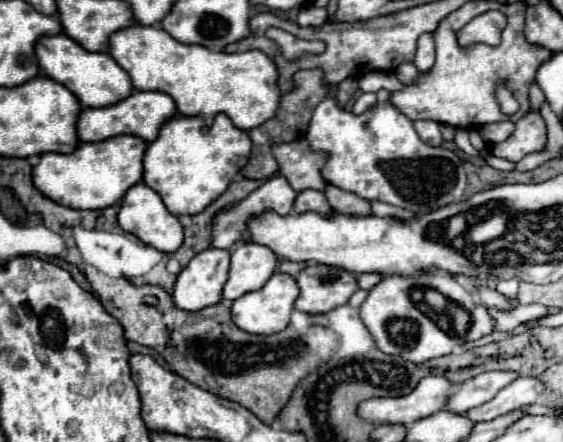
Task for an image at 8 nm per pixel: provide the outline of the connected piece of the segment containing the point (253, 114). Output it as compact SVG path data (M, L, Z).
M138 24L114 32L108 54L128 72L136 90L170 94L182 116L210 116L212 122L216 114L224 112L236 128L252 130L274 118L280 104L276 64L260 50L242 54L214 52L200 44L176 42L162 28Z

